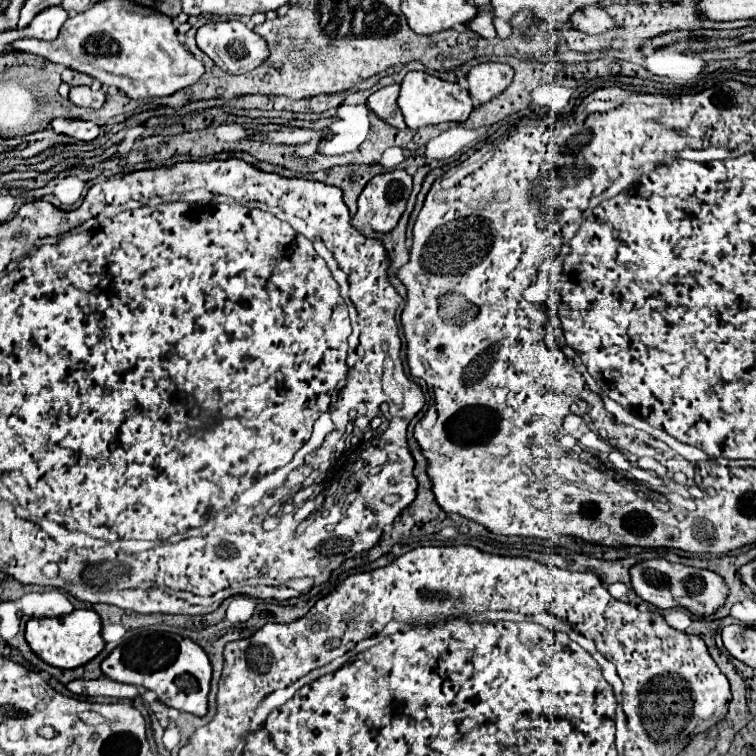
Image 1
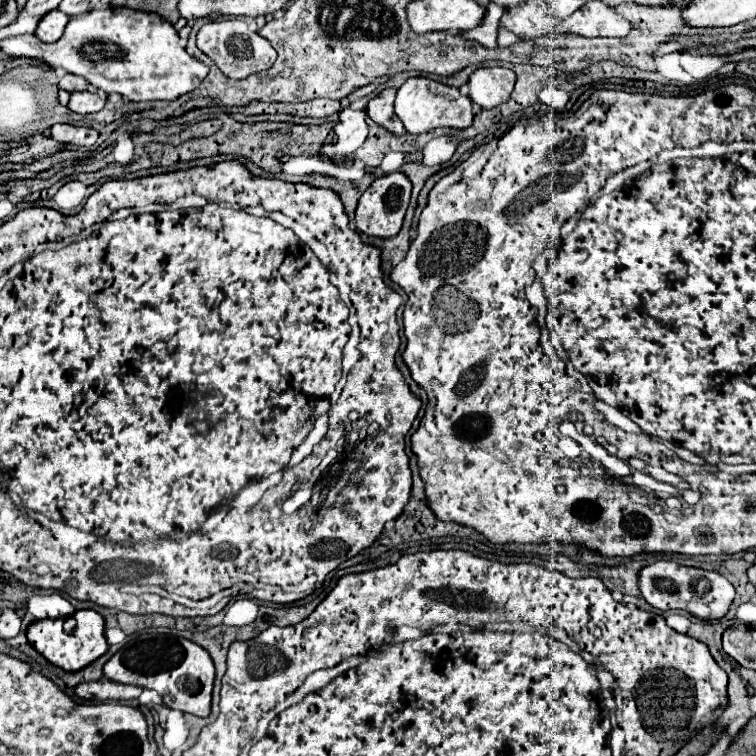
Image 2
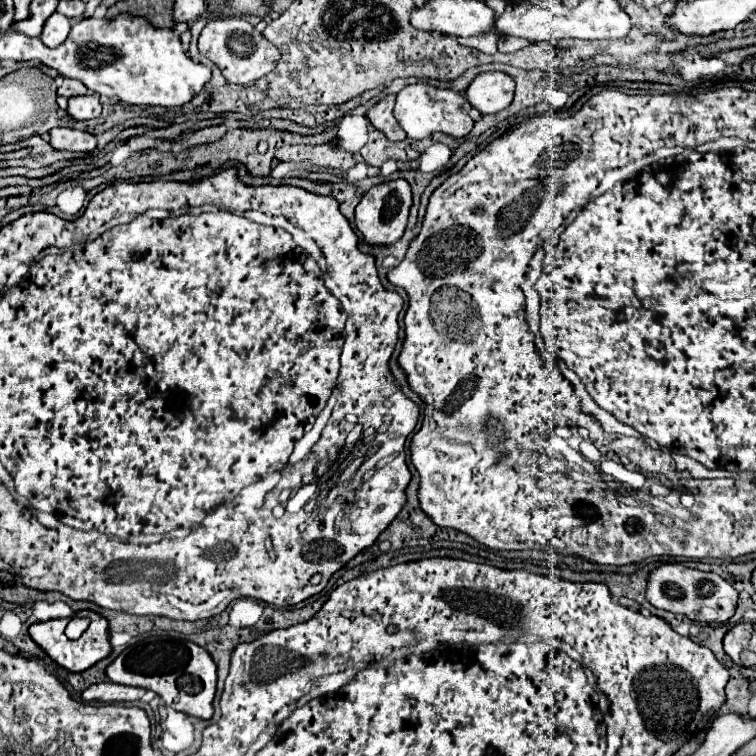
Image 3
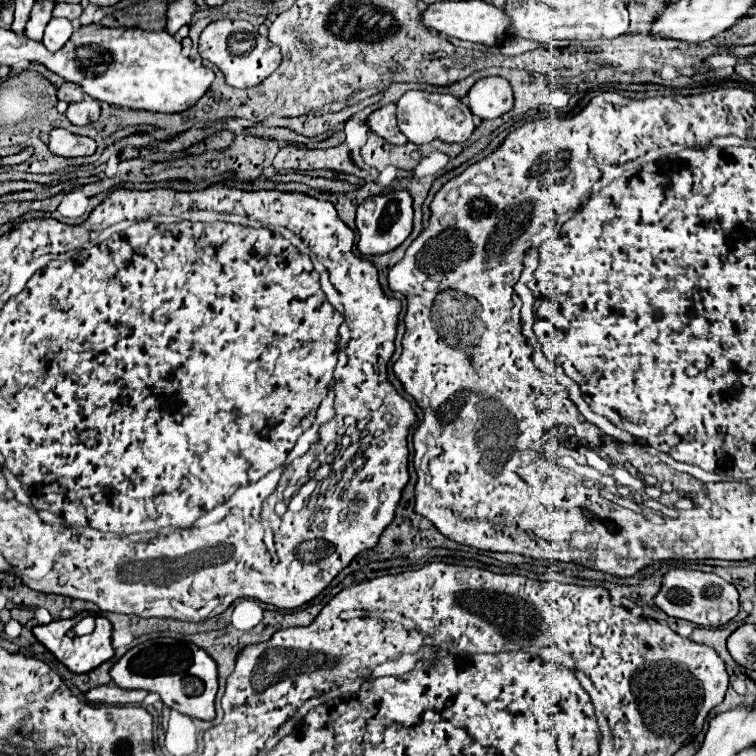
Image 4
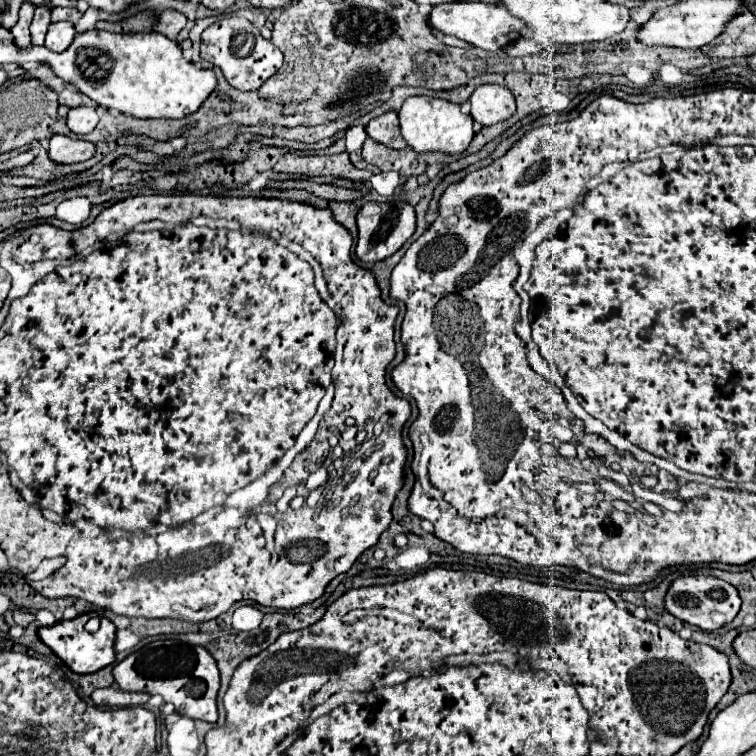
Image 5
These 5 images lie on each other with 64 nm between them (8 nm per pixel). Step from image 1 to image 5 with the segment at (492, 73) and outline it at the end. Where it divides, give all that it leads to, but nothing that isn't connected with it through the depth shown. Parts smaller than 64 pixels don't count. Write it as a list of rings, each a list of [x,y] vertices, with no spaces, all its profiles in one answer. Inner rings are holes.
[[[496,84],[480,86],[470,96],[470,106],[472,106],[470,116],[480,126],[492,126],[492,124],[504,122],[504,120],[512,118],[516,112],[512,92],[504,86],[496,86]]]

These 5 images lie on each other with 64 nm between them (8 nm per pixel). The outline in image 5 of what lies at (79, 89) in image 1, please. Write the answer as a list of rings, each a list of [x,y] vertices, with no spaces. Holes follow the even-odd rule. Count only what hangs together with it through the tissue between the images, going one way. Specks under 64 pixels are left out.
[[[78,106],[68,112],[68,128],[74,134],[88,134],[96,128],[98,124],[98,114],[96,108],[88,106]]]

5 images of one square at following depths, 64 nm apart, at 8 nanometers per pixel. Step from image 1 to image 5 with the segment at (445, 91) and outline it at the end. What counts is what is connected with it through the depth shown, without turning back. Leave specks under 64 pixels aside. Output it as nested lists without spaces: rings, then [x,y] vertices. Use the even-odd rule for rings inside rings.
[[[410,96],[410,98],[406,98],[402,110],[398,112],[398,118],[400,118],[402,138],[418,154],[422,154],[422,152],[442,152],[442,154],[456,156],[456,154],[462,154],[474,138],[472,116],[462,114],[458,104],[452,104],[452,102],[446,102],[446,100],[440,100],[440,98]]]

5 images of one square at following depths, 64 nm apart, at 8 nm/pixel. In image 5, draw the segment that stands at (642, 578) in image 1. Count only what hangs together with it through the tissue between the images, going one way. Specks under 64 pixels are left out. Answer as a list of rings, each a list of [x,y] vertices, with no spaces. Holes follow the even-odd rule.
[[[680,576],[680,578],[676,578],[674,584],[670,586],[664,602],[666,602],[666,610],[670,614],[674,614],[682,622],[686,622],[690,626],[698,626],[700,630],[706,630],[706,632],[718,630],[724,624],[732,622],[742,604],[738,590],[732,584],[728,584],[720,578],[714,578],[714,576]]]

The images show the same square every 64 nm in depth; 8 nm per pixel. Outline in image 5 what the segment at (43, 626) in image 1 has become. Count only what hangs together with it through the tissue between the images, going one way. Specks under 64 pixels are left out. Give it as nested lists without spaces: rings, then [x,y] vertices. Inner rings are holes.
[[[82,614],[74,620],[62,620],[58,622],[56,626],[50,626],[50,628],[40,628],[38,630],[38,636],[40,640],[58,656],[66,662],[66,666],[76,672],[76,674],[92,674],[92,672],[98,672],[110,664],[116,662],[116,652],[114,652],[114,636],[116,636],[116,626],[100,616],[100,628],[98,632],[90,634],[84,630],[84,624],[92,618],[94,614]]]

